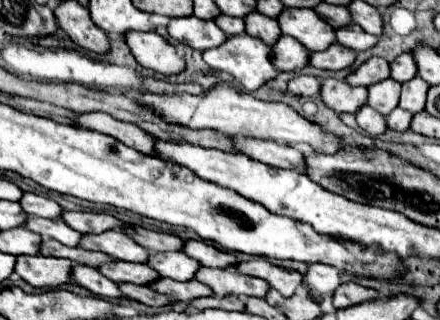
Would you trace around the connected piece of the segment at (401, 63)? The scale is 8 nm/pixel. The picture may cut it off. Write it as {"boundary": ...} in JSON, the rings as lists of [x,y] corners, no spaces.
{"boundary":[[[403,53],[399,55],[393,63],[391,63],[391,77],[399,83],[407,83],[417,75],[417,63],[413,59],[413,55]]]}

